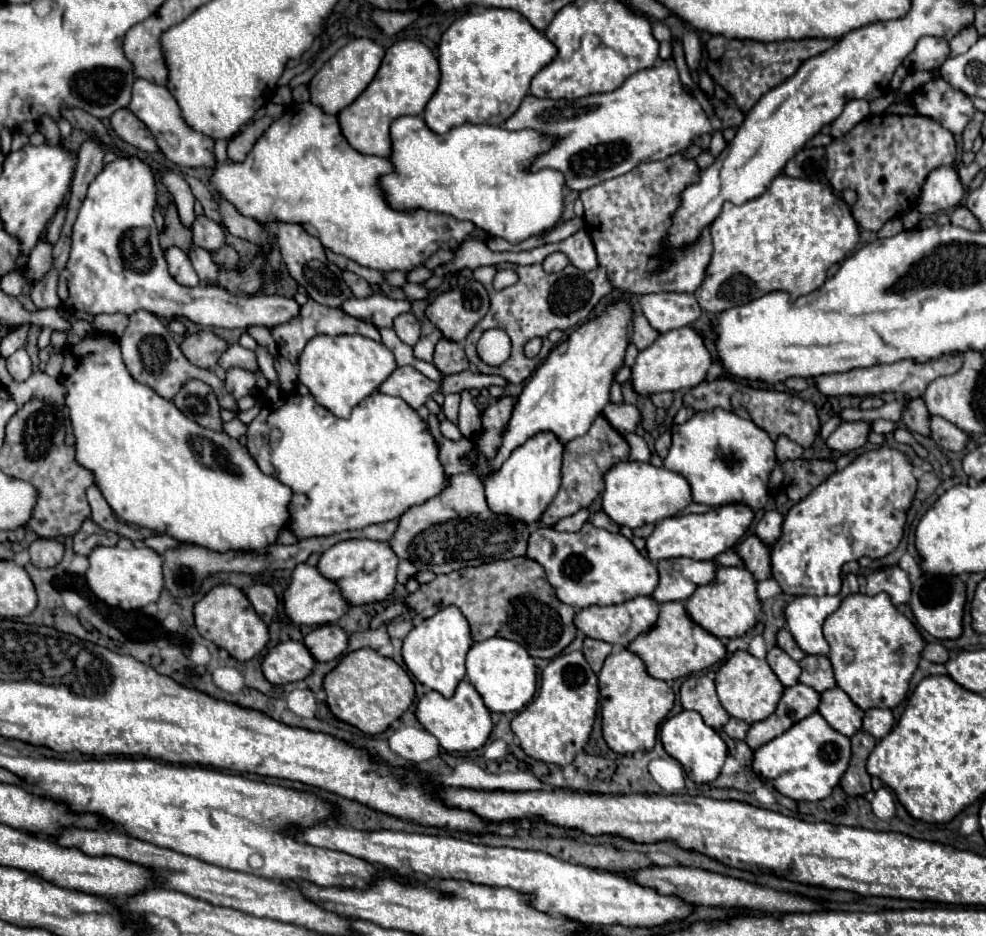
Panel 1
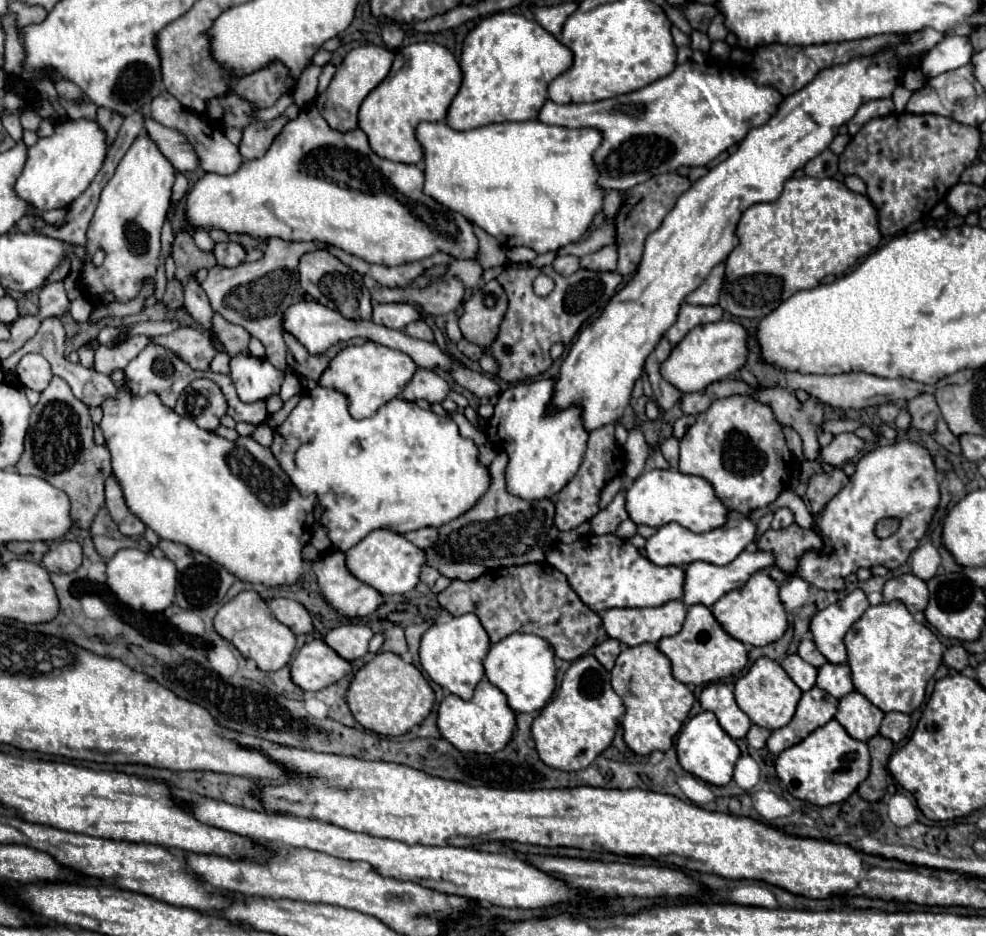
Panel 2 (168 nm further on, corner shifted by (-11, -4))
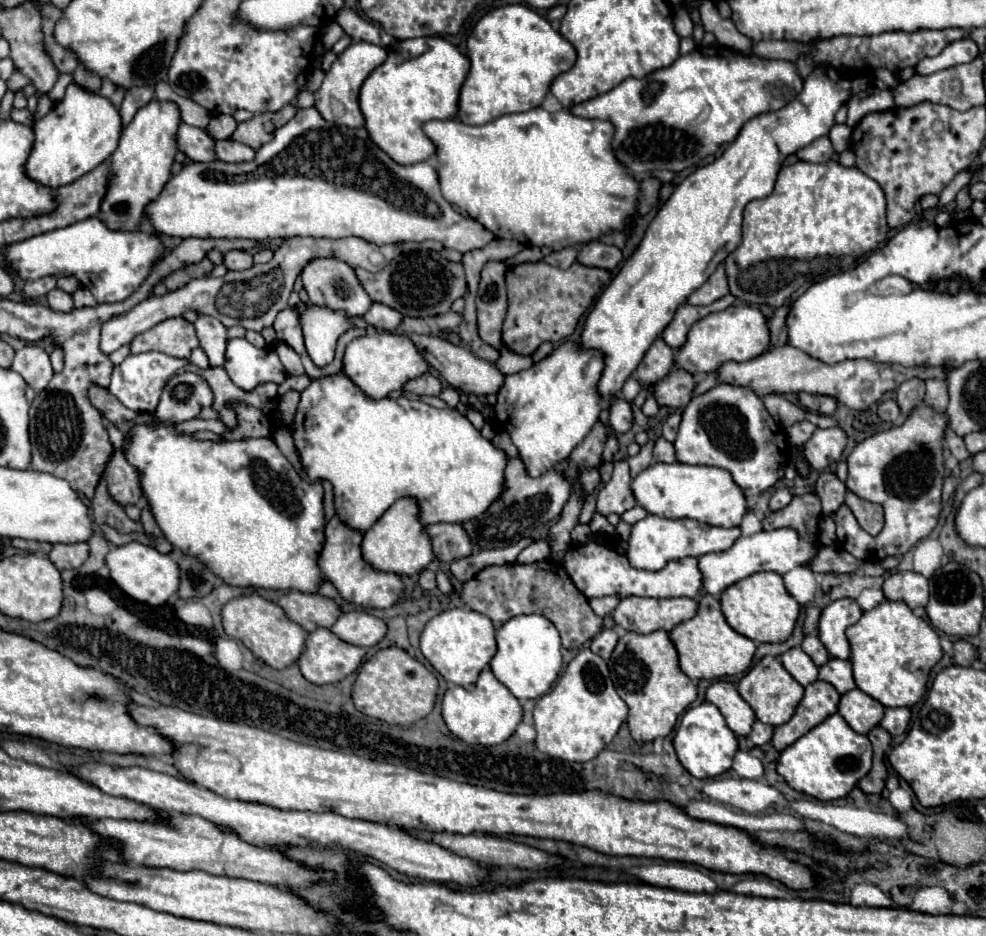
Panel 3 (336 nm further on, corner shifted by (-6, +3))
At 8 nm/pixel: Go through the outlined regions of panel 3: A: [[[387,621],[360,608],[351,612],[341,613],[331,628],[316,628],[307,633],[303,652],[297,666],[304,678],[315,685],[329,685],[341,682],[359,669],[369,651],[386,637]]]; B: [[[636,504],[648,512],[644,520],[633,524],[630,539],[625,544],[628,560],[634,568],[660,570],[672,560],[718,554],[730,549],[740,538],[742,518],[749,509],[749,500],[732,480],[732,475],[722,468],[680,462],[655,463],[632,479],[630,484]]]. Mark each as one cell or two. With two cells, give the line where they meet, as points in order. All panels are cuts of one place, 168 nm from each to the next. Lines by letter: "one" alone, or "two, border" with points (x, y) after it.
A: two, border (328, 629), (343, 641), (353, 645), (360, 645), (368, 651)
B: two, border (648, 514), (668, 518), (687, 517), (710, 525), (738, 527)

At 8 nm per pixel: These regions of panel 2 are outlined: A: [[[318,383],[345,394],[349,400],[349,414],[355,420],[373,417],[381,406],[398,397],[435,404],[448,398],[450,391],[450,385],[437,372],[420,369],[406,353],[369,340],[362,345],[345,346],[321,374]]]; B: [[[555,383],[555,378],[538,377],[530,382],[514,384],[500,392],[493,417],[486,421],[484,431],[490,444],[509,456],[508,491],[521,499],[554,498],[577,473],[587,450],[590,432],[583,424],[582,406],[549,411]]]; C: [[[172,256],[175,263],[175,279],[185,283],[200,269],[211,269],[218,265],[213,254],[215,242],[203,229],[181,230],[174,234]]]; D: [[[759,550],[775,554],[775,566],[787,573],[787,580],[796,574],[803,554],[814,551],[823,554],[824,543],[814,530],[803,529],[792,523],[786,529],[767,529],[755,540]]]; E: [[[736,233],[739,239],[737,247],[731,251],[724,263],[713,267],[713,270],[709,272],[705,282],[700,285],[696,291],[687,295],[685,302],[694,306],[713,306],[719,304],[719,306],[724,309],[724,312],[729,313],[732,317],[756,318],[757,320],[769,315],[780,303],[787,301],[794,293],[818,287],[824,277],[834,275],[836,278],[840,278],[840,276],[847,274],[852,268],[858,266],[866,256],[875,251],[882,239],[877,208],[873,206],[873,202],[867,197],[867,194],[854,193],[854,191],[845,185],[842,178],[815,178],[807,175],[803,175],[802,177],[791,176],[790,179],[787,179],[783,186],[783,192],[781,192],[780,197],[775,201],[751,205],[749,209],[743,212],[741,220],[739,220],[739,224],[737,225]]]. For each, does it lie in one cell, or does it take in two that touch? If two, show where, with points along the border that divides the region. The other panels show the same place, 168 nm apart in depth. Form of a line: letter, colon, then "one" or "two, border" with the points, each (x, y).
A: two, border (417, 367), (410, 380), (400, 392), (401, 396)
B: one
C: two, border (192, 231), (191, 235), (194, 244), (201, 250), (211, 252)
D: one
E: two, border (724, 263), (725, 268), (721, 292), (718, 298), (719, 303)

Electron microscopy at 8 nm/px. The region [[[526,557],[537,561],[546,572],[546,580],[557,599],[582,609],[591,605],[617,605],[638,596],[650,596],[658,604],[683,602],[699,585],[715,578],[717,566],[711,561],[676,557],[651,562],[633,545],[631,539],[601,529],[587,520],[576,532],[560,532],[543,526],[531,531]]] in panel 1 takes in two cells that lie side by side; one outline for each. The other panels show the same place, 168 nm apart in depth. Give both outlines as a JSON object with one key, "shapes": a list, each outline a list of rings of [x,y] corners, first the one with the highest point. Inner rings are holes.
{"shapes":[[[[587,520],[576,532],[560,532],[553,527],[543,526],[531,531],[526,557],[537,561],[546,572],[546,580],[552,587],[557,599],[571,605],[574,609],[582,609],[591,605],[617,605],[638,596],[649,596],[659,583],[658,570],[649,558],[633,545],[631,539],[601,529]]],[[[676,557],[654,563],[659,583],[649,595],[658,604],[670,601],[683,602],[699,585],[706,585],[715,578],[717,566],[711,561]]]]}

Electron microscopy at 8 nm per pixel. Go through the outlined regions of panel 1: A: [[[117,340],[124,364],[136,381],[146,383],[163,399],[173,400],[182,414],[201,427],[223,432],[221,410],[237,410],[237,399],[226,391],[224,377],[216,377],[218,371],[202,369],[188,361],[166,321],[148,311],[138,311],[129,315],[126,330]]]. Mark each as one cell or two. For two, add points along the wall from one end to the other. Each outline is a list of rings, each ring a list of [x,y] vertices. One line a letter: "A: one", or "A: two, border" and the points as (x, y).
A: two, border (173, 399), (175, 394), (189, 379), (197, 378), (205, 382), (213, 390), (221, 409)

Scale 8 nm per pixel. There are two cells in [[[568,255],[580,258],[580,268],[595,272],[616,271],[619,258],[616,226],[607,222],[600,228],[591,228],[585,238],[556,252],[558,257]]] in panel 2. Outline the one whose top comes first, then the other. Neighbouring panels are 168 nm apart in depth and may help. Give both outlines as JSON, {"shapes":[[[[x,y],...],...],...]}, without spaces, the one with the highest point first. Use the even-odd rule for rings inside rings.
{"shapes":[[[[609,222],[600,228],[591,228],[585,238],[582,238],[576,243],[570,243],[565,247],[561,247],[556,252],[556,256],[576,256],[581,259],[585,255],[590,255],[592,252],[599,251],[599,249],[616,244],[616,226]]],[[[607,245],[595,253],[581,257],[580,268],[595,272],[616,271],[618,258],[617,245]]]]}

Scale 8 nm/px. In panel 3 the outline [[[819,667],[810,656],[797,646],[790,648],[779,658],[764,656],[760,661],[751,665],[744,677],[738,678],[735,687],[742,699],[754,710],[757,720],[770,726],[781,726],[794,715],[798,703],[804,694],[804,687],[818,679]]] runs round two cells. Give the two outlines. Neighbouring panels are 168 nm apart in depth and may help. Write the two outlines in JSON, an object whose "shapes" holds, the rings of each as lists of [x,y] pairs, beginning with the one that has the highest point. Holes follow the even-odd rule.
{"shapes":[[[[797,646],[790,648],[784,654],[779,656],[779,661],[784,665],[784,668],[799,682],[803,687],[812,684],[818,679],[819,667],[814,664],[810,656],[802,650],[802,647]]],[[[764,656],[751,665],[744,677],[736,680],[735,687],[742,699],[754,710],[756,719],[773,727],[781,726],[792,718],[804,694],[804,687],[784,668],[781,661],[773,656]]]]}

